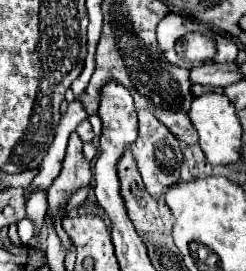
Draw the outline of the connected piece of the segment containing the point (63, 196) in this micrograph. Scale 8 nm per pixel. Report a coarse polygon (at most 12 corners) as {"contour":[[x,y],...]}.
{"contour":[[72,133],[60,177],[48,189],[48,217],[62,219],[72,195],[92,177]]}

